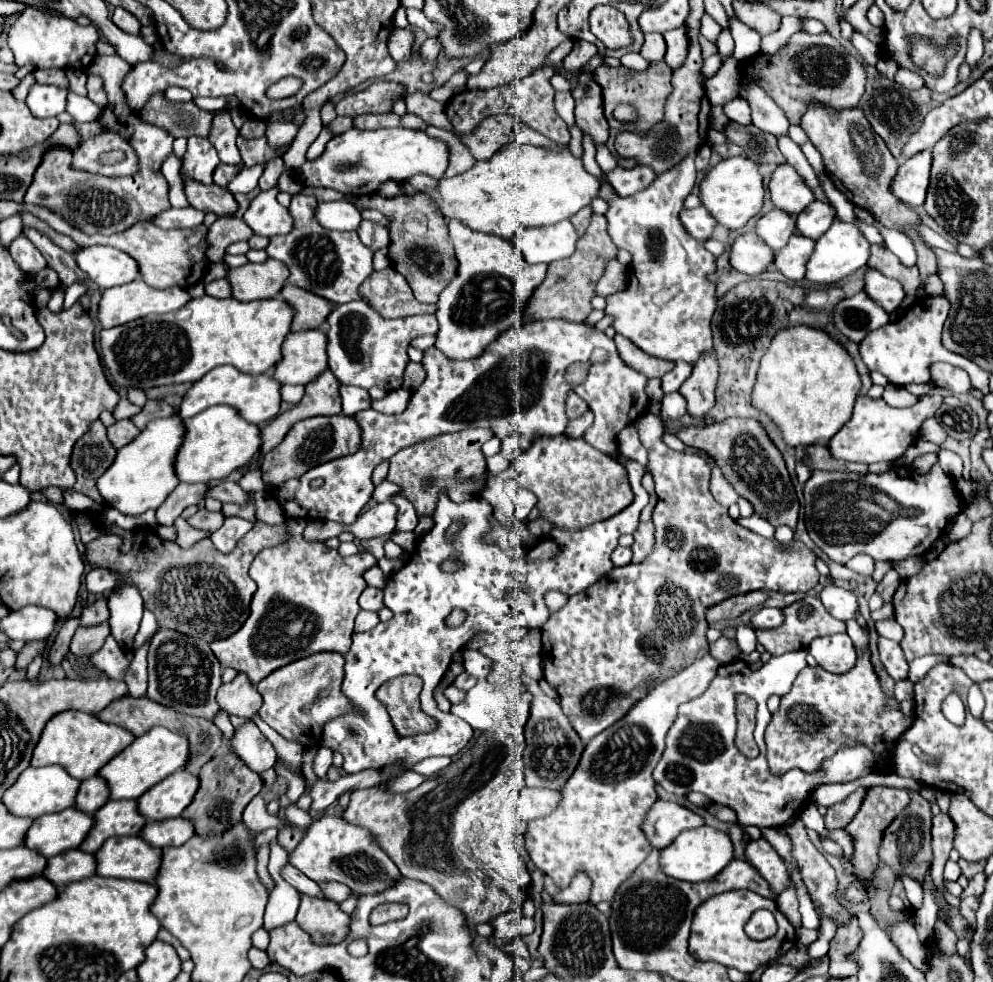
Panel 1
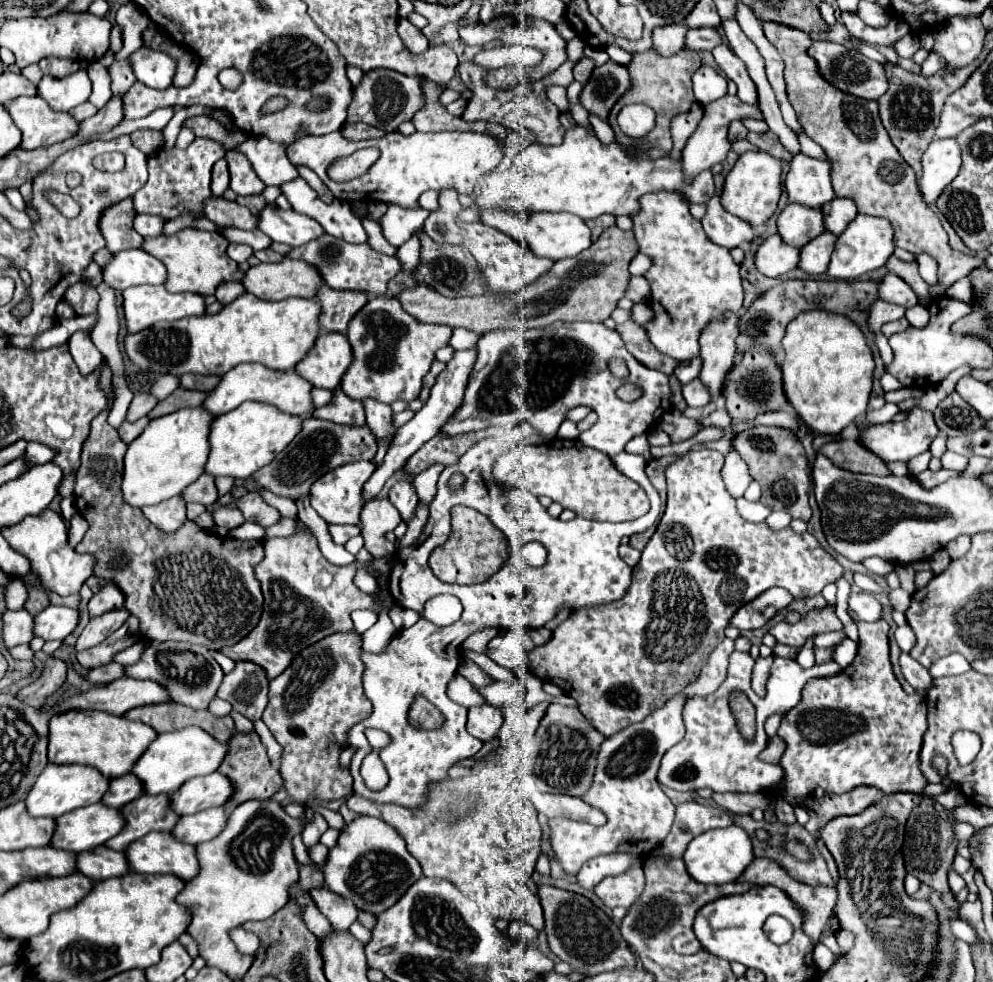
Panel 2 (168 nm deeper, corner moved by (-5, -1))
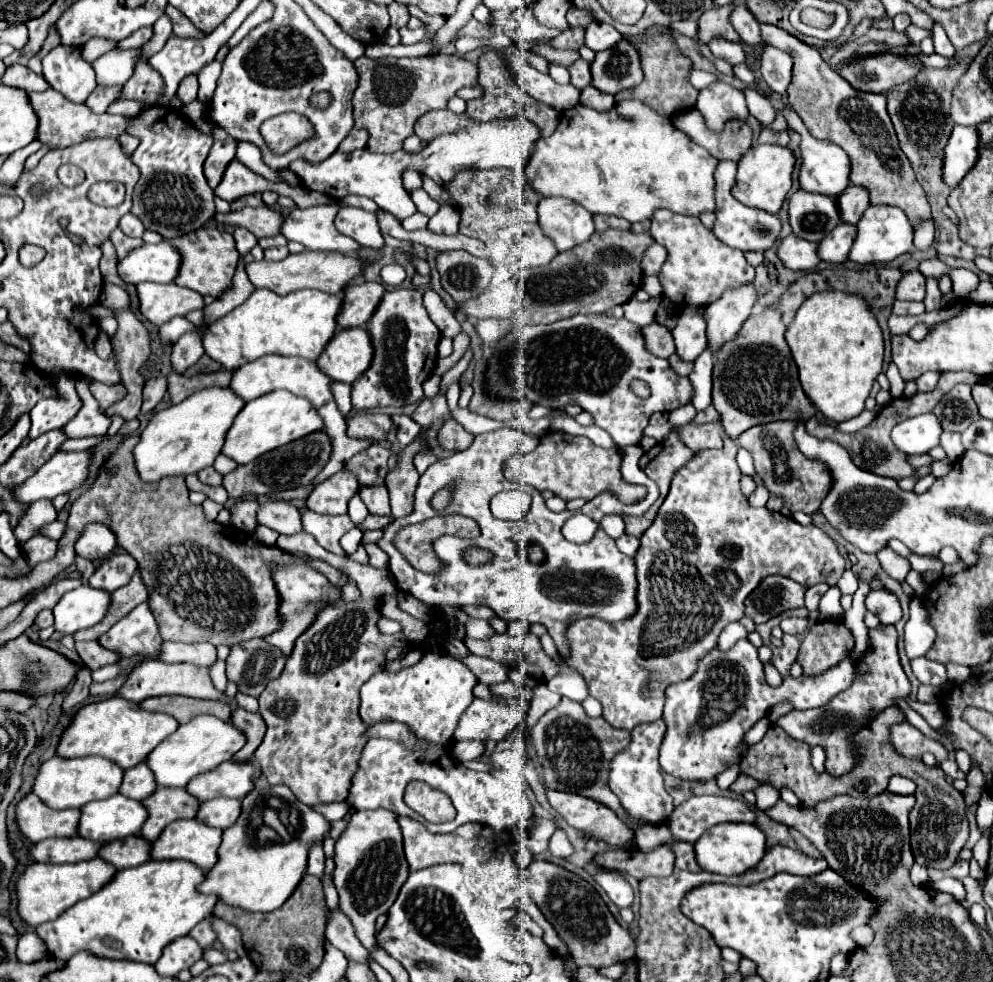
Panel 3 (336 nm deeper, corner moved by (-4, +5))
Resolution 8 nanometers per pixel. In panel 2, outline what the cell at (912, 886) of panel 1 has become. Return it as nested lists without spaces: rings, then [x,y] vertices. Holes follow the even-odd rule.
[[[960,918],[950,919],[949,921],[950,931],[959,939],[962,939],[969,945],[976,943],[977,935],[974,930]]]

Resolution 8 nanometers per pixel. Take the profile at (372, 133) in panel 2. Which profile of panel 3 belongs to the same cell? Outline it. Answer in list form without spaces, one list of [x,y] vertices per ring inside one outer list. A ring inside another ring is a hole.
[[[354,128],[346,138],[344,138],[344,144],[340,144],[340,152],[352,152],[356,148],[364,148],[368,142],[368,130],[364,128]]]

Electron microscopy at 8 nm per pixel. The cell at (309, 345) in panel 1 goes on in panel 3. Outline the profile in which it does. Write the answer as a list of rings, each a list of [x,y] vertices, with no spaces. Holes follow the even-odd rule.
[[[366,328],[336,330],[316,366],[332,380],[352,384],[372,360],[372,344]]]

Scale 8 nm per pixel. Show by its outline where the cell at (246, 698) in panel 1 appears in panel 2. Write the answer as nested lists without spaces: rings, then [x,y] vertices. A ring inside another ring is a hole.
[[[237,662],[237,666],[225,674],[217,696],[227,700],[233,710],[241,712],[249,720],[261,718],[267,706],[269,678],[265,670],[255,662]]]

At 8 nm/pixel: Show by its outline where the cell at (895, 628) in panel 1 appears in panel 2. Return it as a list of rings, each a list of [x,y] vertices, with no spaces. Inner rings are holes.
[[[909,624],[899,626],[897,632],[895,632],[895,638],[897,638],[897,644],[903,652],[911,652],[911,648],[915,646],[915,632],[911,630]]]

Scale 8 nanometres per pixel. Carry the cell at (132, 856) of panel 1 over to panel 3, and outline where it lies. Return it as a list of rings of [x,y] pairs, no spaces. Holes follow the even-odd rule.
[[[194,818],[176,820],[176,824],[168,824],[168,828],[164,828],[164,832],[152,842],[150,858],[152,860],[188,860],[206,872],[218,860],[216,850],[220,846],[220,840],[222,840],[222,830],[218,830],[218,828],[208,828]]]

